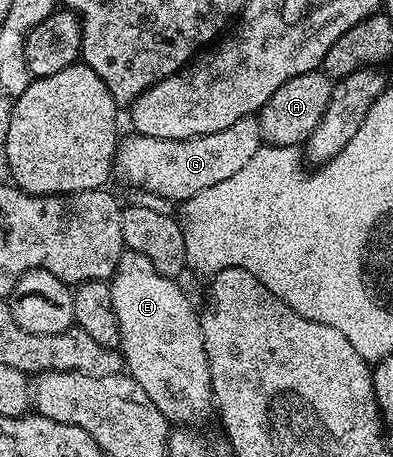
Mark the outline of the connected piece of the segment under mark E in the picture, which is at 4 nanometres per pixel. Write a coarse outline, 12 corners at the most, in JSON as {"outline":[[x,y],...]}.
{"outline":[[145,255],[109,281],[128,376],[166,421],[215,409],[199,309]]}

